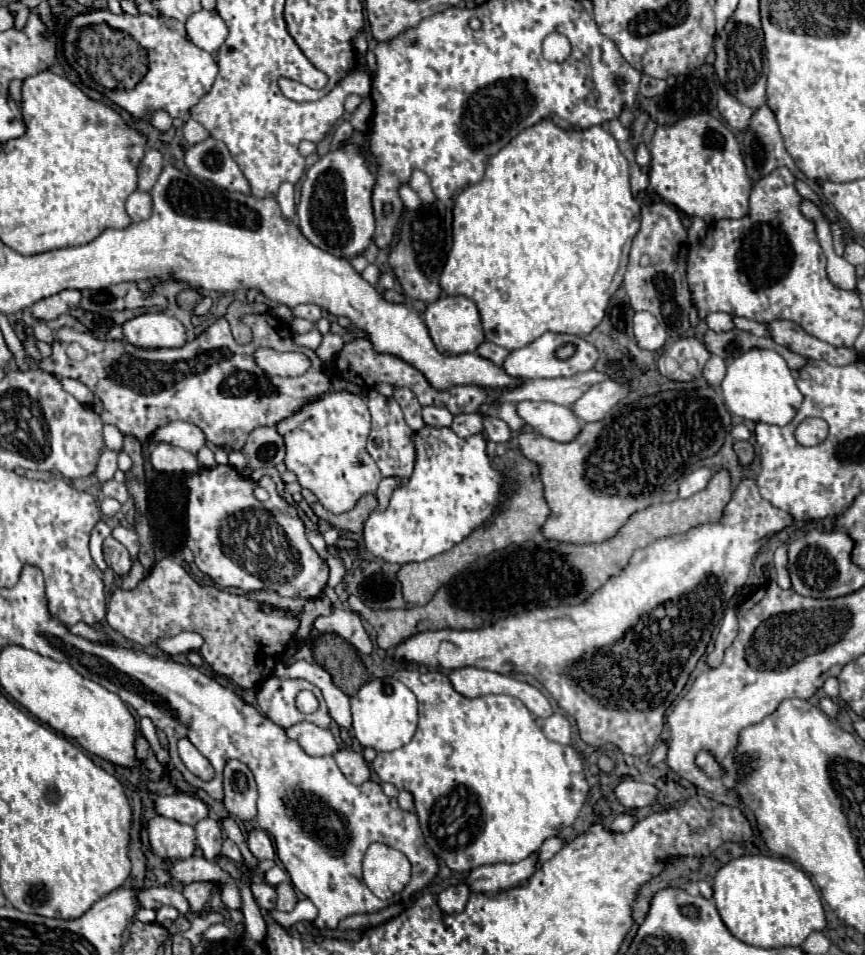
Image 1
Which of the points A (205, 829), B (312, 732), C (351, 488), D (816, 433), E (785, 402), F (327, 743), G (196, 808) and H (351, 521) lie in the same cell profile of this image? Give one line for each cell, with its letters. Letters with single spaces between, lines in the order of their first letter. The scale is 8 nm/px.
A
B F
C
D
E
G
H

